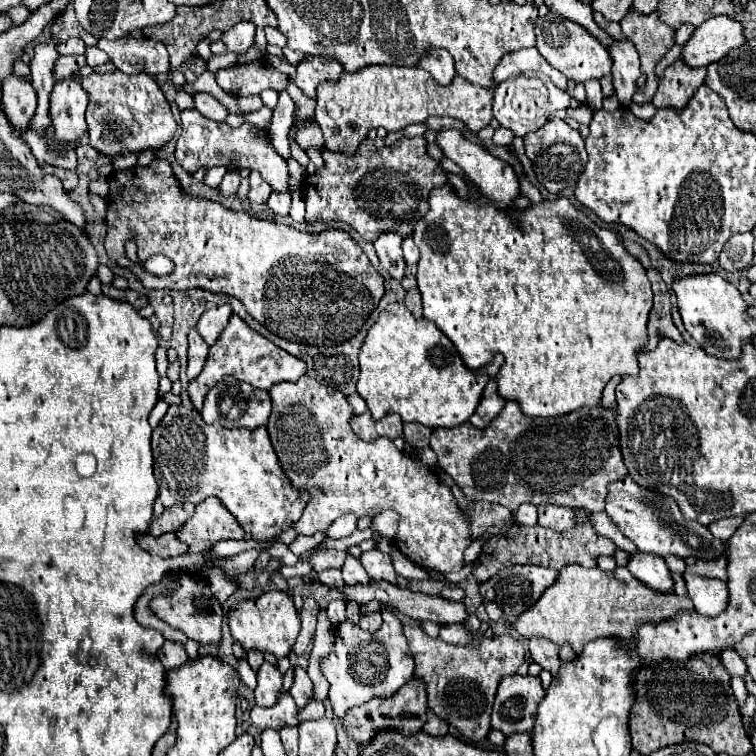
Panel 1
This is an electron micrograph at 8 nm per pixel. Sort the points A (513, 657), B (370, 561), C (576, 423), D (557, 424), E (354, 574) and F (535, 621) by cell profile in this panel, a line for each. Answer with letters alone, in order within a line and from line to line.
A
B
C D
E
F

